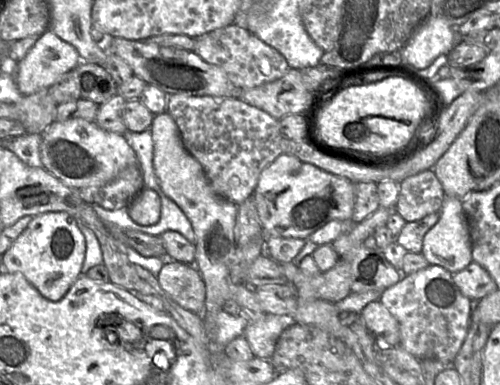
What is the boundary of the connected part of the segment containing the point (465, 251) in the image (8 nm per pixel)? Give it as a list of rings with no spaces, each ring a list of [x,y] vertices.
[[[446,196],[440,209],[438,222],[426,233],[422,254],[431,265],[438,265],[455,274],[467,267],[472,260],[472,242],[469,225],[460,198]]]

